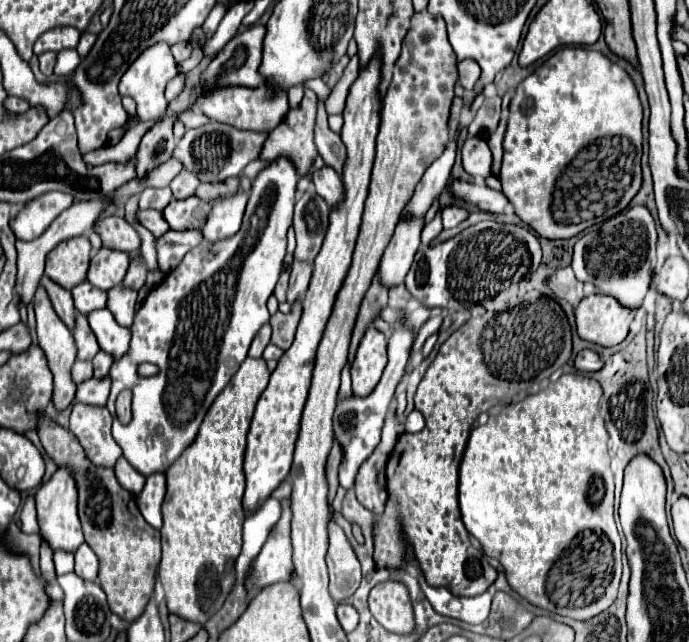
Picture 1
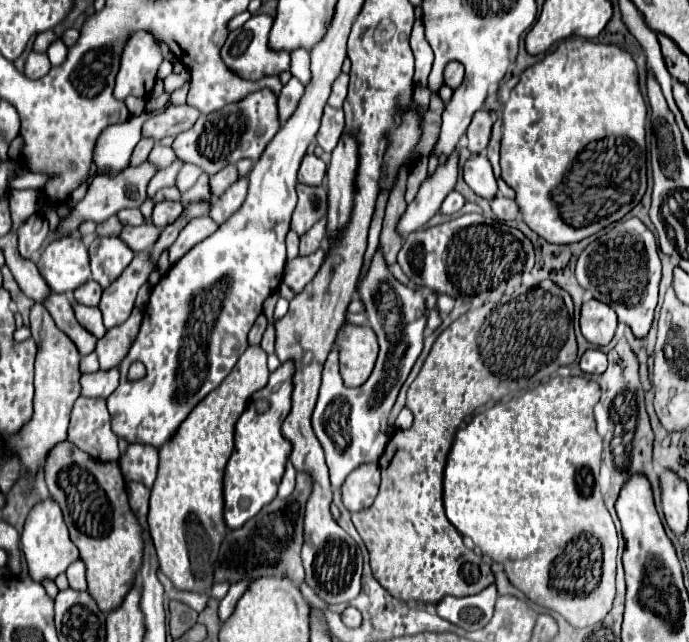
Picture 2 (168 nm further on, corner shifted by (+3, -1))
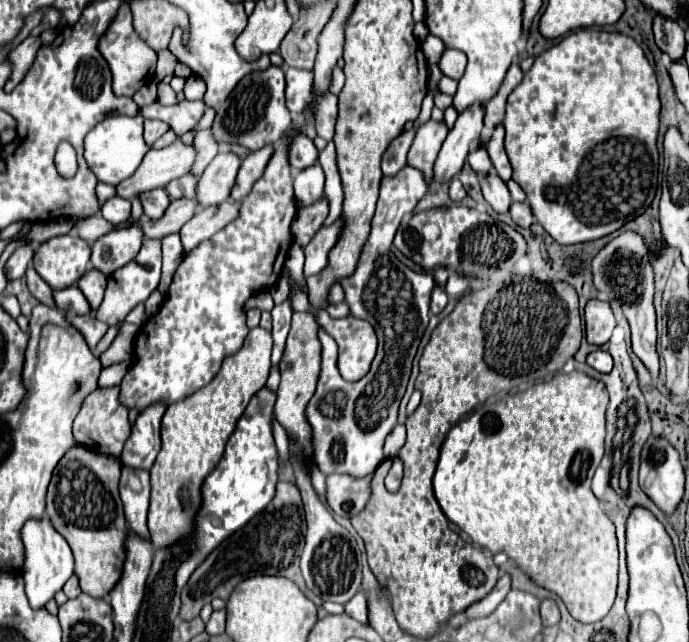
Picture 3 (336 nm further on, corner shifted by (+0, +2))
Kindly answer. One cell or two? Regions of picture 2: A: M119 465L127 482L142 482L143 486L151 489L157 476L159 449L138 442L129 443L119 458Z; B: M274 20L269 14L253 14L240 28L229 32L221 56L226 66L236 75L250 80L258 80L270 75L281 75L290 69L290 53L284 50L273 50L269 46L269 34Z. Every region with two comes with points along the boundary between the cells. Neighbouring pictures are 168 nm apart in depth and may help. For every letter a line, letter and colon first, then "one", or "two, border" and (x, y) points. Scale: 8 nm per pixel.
A: one
B: one

